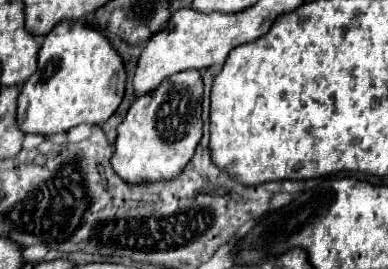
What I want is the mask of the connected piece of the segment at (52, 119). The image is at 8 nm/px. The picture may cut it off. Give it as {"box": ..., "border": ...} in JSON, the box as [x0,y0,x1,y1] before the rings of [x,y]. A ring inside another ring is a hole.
{"box":[16,21,126,137],"border":[[[60,21],[46,37],[38,51],[38,71],[24,83],[18,97],[16,123],[24,133],[38,133],[50,137],[54,133],[66,133],[70,127],[88,123],[100,125],[118,109],[126,87],[126,71],[122,59],[112,49],[106,37],[88,29],[80,21]]]}

